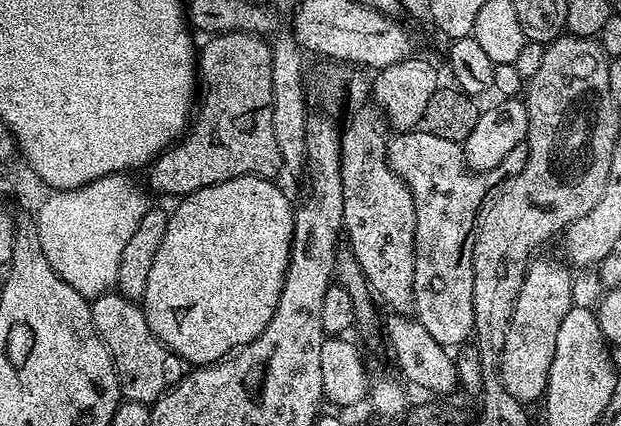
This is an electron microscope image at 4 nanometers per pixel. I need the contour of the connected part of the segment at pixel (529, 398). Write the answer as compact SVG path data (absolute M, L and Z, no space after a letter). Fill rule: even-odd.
M541 258L531 261L526 267L526 281L514 301L510 327L500 355L502 386L507 390L505 393L523 404L537 403L545 395L553 349L556 347L556 332L559 331L561 320L572 307L571 271L561 261L549 262L548 259Z

